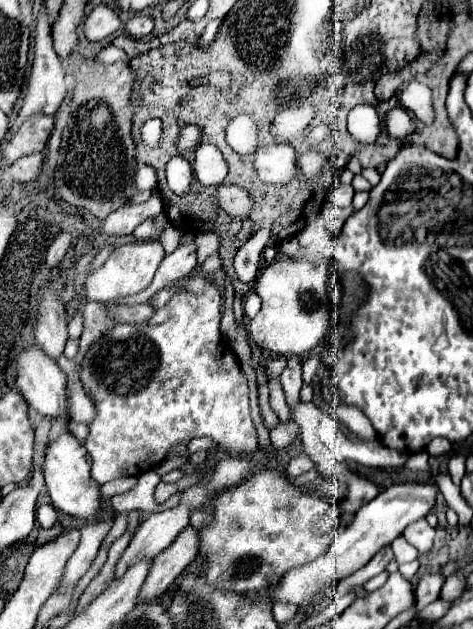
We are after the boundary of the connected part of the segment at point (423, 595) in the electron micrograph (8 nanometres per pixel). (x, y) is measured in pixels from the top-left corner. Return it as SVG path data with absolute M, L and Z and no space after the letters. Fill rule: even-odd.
M427 572L427 574L421 576L421 580L417 582L417 588L415 588L417 610L439 598L443 582L445 582L445 578L443 578L441 574L431 574L431 572Z

